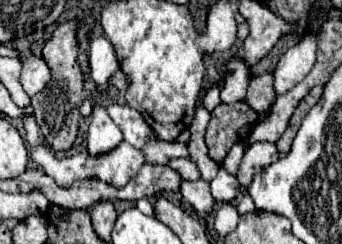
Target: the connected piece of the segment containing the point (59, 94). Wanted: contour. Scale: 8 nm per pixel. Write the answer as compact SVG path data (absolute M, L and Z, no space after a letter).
M66 22L60 24L52 38L46 42L42 56L48 62L48 66L52 68L52 80L46 86L44 92L32 96L32 108L34 108L34 118L42 130L44 142L52 148L52 150L70 150L74 140L76 140L76 132L78 132L78 120L80 120L80 112L78 106L84 100L84 76L82 70L76 62L78 56L78 46L76 46L76 28L78 22Z

